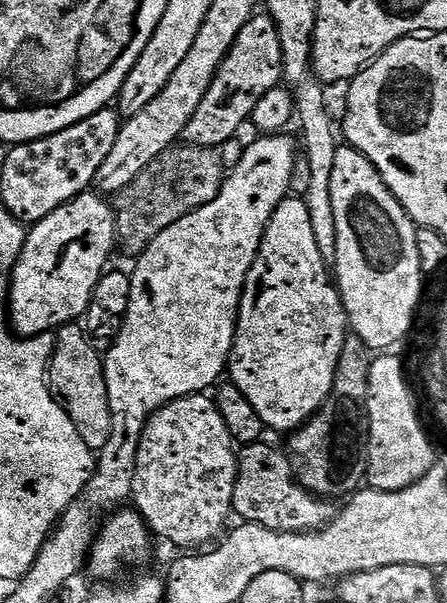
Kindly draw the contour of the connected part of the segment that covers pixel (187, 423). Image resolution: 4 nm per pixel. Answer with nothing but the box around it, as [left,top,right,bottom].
[131,394,238,545]

